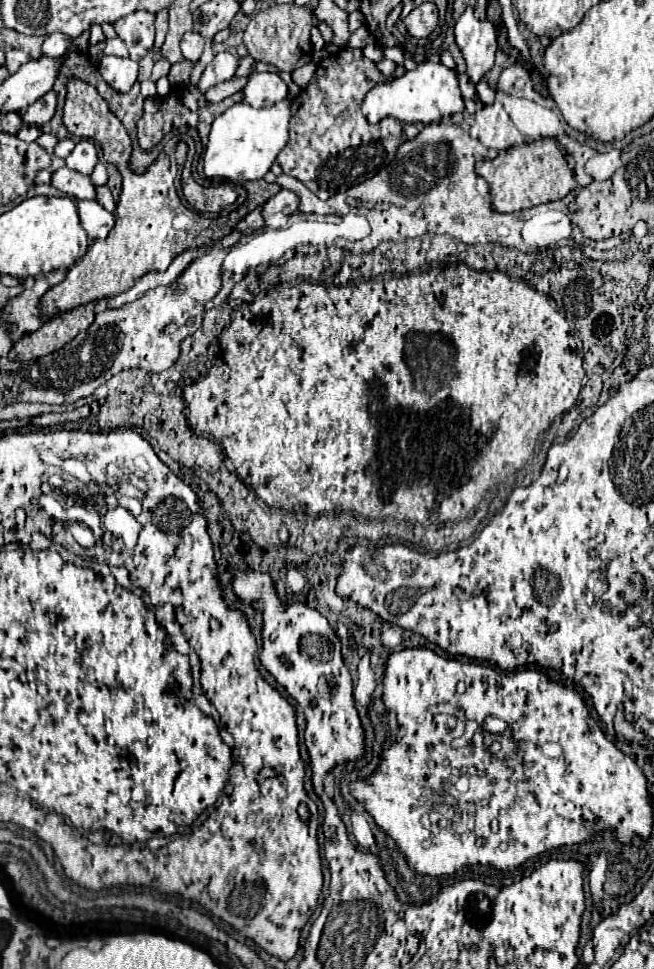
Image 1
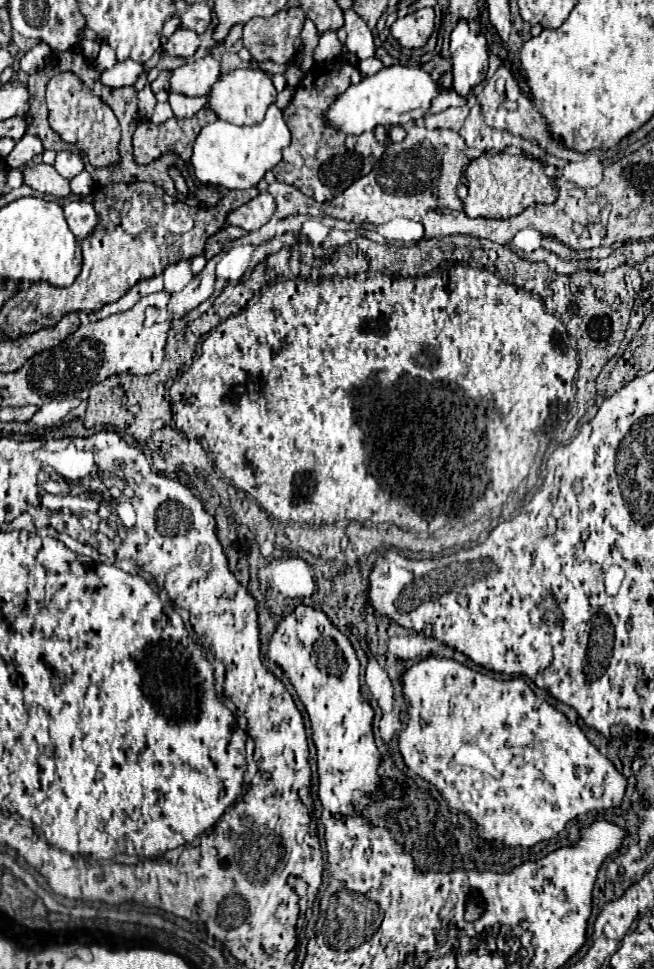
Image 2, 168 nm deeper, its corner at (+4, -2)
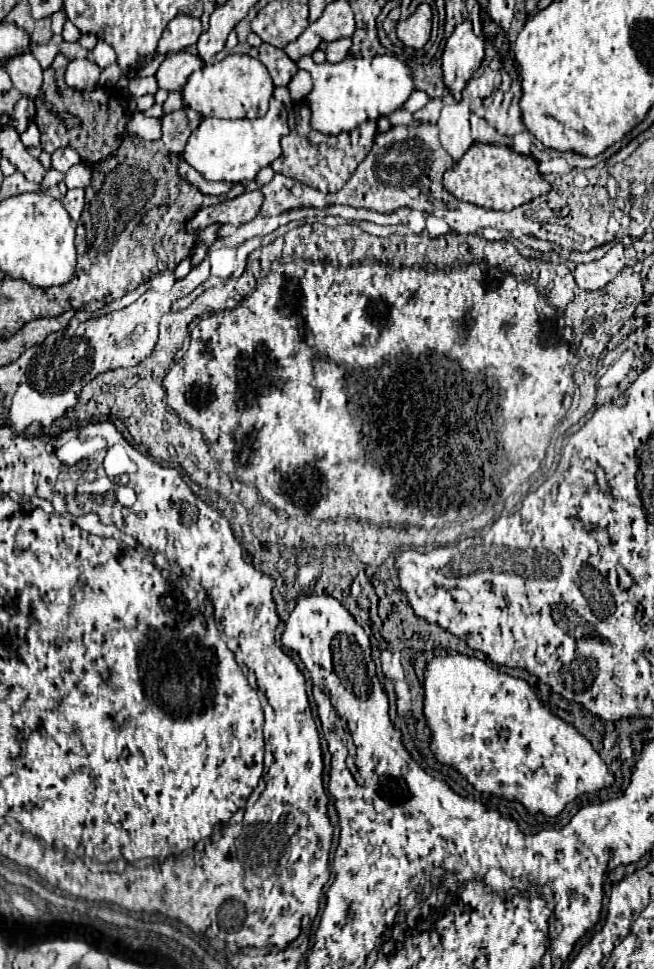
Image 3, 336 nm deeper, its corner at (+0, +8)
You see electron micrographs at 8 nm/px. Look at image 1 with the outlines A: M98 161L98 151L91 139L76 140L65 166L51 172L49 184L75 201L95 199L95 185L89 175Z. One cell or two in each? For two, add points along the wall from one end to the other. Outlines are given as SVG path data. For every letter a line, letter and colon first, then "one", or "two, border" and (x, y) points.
A: two, border (65, 165), (77, 171), (88, 175)

